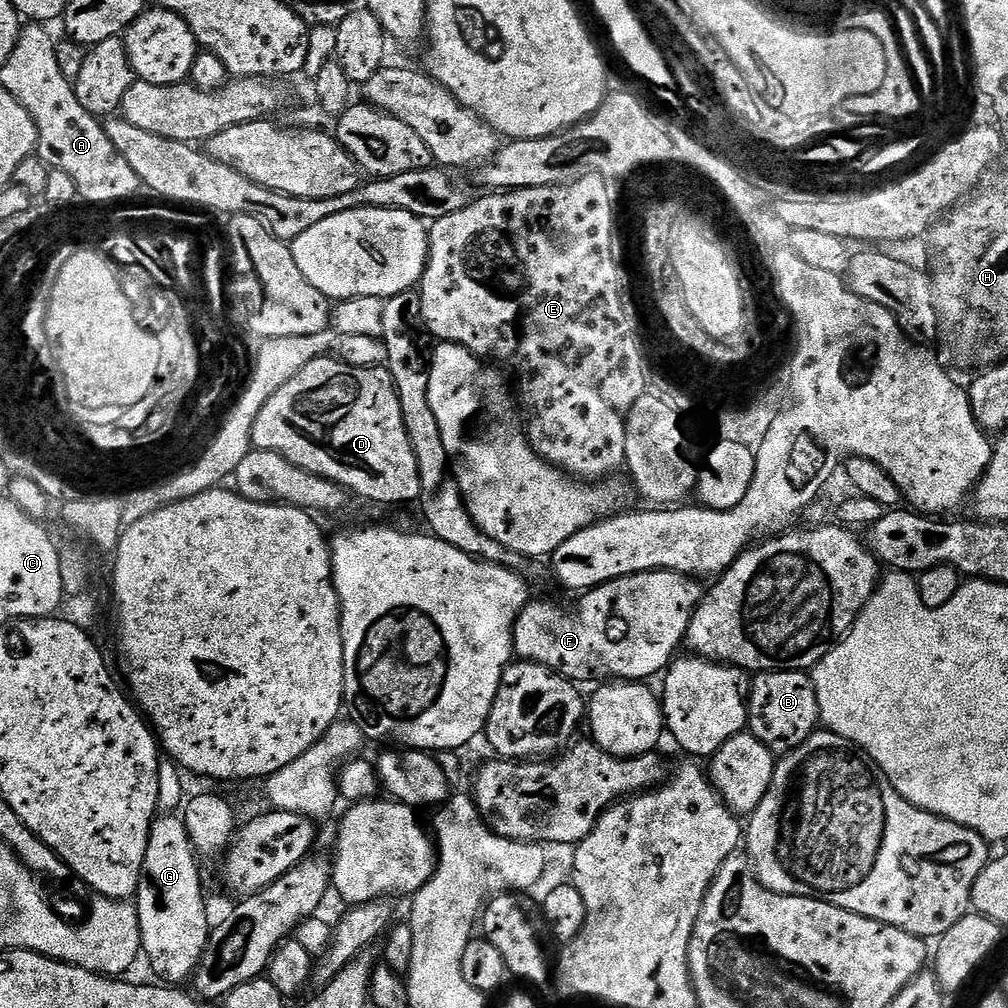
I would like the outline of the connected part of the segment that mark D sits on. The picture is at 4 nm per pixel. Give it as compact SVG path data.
M331 355L319 356L310 366L298 370L286 386L282 386L262 406L252 431L253 449L282 454L294 466L302 466L310 474L318 474L340 484L353 497L373 500L376 504L408 504L419 501L418 462L402 422L402 406L398 402L392 375L387 367L355 368L346 366Z

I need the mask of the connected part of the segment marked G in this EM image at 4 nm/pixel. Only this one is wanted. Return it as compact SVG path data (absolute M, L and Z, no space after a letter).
M160 814L152 822L148 835L146 858L140 871L140 885L134 897L138 922L141 923L141 946L147 958L147 967L152 967L161 981L172 986L180 986L193 979L196 967L208 945L210 923L208 908L204 905L204 888L200 885L200 868L196 865L198 853L192 847L192 839L183 819L176 814Z

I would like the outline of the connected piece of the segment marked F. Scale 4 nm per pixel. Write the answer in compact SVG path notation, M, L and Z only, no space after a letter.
M643 572L642 574L634 574L633 576L623 576L617 580L606 582L597 588L587 589L579 597L580 608L576 608L571 612L568 608L555 608L552 604L543 604L542 601L533 599L520 613L520 617L516 619L516 631L514 633L514 652L521 660L529 660L531 664L541 664L550 670L554 670L558 675L564 676L573 682L581 682L580 680L588 680L591 676L608 676L604 678L615 678L620 682L648 682L651 676L659 677L661 673L667 669L672 663L674 657L681 651L682 645L685 643L688 635L688 627L690 626L690 618L694 618L694 610L700 605L704 599L706 591L705 585L699 579L684 576L680 572Z

